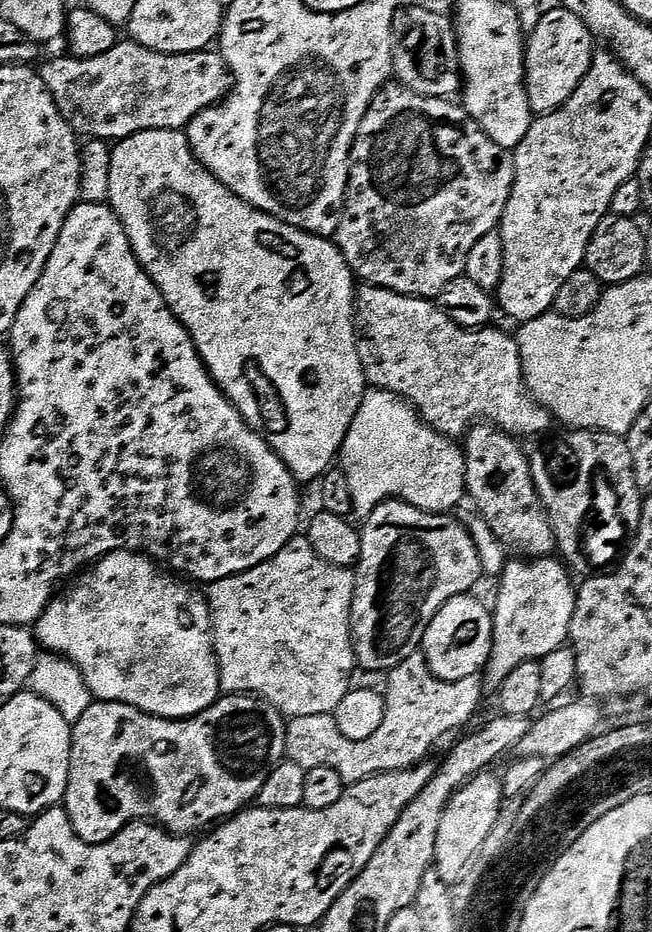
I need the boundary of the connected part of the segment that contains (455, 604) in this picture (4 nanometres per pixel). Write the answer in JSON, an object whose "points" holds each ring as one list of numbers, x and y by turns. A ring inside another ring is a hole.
{"points":[[464,593,456,595,446,602,438,614,431,620,426,628,426,634,423,635,421,644,421,653,424,654,427,664,431,668,433,675,440,679,463,679,470,680,479,669,485,667,487,658,492,652,493,620,491,609,480,602,476,595]]}

